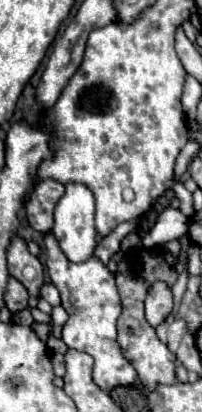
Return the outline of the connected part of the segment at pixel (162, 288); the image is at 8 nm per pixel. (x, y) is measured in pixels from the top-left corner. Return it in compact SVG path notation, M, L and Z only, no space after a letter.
M154 282L146 296L146 320L158 326L172 312L172 290L166 282Z

